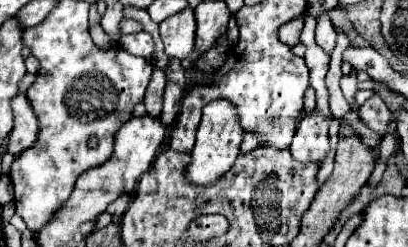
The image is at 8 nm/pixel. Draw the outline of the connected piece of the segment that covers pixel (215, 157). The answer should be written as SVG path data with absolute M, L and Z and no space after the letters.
M219 99L209 103L203 109L203 119L197 129L197 141L191 151L191 163L185 171L185 179L191 185L199 185L199 187L213 185L215 181L219 181L235 163L241 141L243 141L243 133L241 133L241 125L237 121L237 111L233 109L233 105L229 105L229 101L219 101Z

